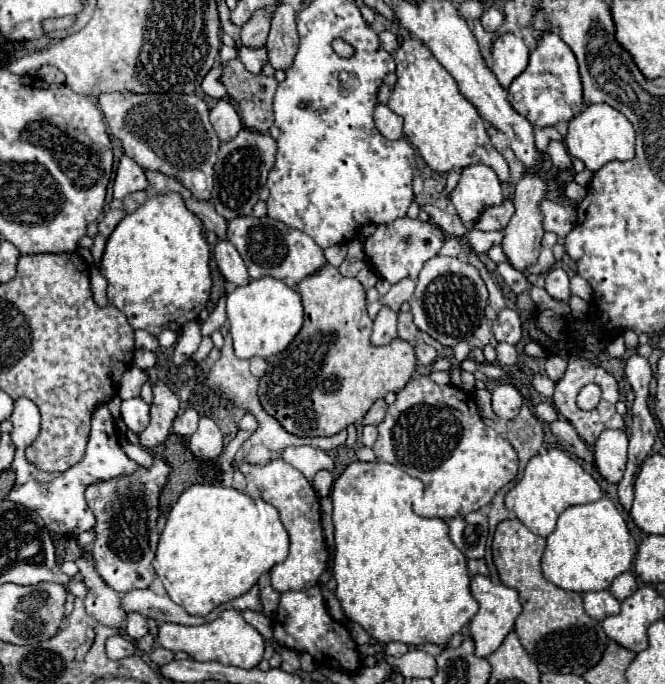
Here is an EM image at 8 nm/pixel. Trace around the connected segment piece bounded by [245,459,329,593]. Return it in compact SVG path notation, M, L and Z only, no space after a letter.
M273 459L267 465L251 465L247 463L247 487L245 493L252 499L263 499L271 503L279 515L281 523L285 525L289 539L291 539L291 551L289 557L271 569L271 585L283 593L283 591L301 591L307 587L317 585L319 577L323 575L327 566L327 547L323 529L321 529L321 507L319 497L315 495L311 483L305 479L301 471L291 467L283 459Z

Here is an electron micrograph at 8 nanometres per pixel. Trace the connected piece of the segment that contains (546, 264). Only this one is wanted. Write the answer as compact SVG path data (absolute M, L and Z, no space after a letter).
M543 247L543 249L541 249L541 255L539 255L539 259L537 259L537 263L531 265L531 267L527 267L527 271L521 271L521 273L523 273L525 277L531 275L531 273L539 275L539 273L543 273L543 271L549 271L553 265L555 265L555 257L553 257L551 249Z

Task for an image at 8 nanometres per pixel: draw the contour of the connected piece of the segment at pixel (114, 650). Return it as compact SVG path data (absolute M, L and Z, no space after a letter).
M113 635L107 639L107 657L109 659L125 659L135 655L135 643L123 635Z

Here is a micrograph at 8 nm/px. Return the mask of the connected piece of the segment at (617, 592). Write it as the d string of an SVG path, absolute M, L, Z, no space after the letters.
M621 573L609 587L609 591L615 595L615 599L623 601L627 599L627 595L631 595L637 587L637 579L633 577L633 573Z

